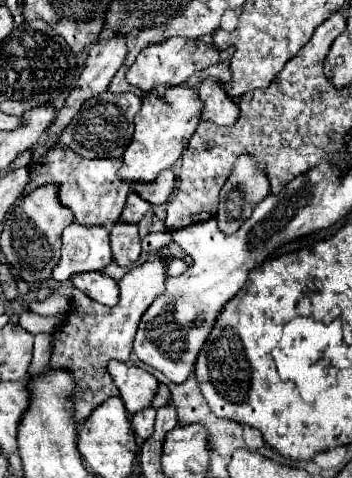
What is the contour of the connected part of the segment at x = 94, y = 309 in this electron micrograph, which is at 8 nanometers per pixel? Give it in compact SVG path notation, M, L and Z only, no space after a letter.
M154 257L152 261L146 261L130 269L120 279L120 299L118 305L114 307L100 305L90 297L86 297L82 291L72 289L74 311L70 311L70 315L64 321L64 327L56 331L52 337L50 367L66 367L76 375L76 403L74 403L76 423L82 423L92 413L92 409L96 409L106 399L118 395L118 389L106 371L106 365L110 359L128 361L132 351L134 331L138 329L140 317L150 307L150 303L158 295L162 295L166 277L168 275L164 257Z

